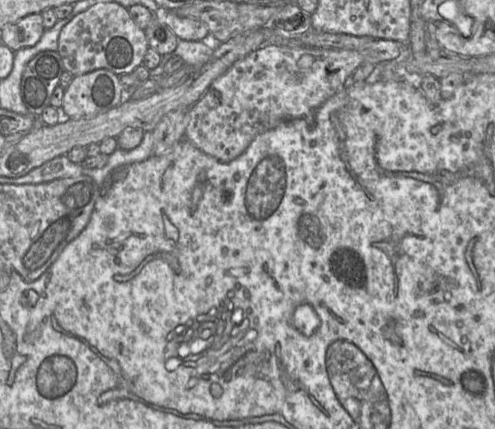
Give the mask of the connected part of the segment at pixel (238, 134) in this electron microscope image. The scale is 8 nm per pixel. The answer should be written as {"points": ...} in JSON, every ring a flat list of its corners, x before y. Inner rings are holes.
{"points":[[375,39,361,49,290,47,264,45,235,62,215,79,204,95,190,108,185,139,207,155,228,163,239,157,259,134,277,126,306,117,341,91,354,71,364,63,378,64,409,53,409,42]]}

